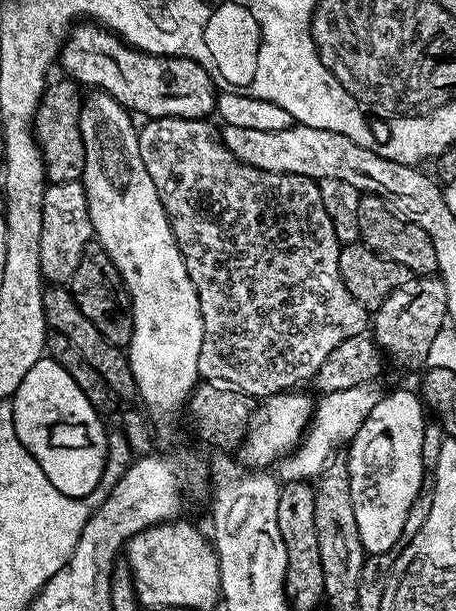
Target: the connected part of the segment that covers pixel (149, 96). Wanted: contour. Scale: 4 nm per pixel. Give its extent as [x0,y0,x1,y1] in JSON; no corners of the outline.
[57,23,217,119]

